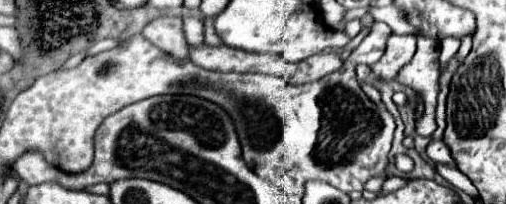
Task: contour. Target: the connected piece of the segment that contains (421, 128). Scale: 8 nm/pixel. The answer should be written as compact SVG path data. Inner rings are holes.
M434 112L432 114L422 114L422 118L416 122L416 134L420 134L420 136L426 136L426 132L428 130L434 130L436 128L436 124L434 124Z

